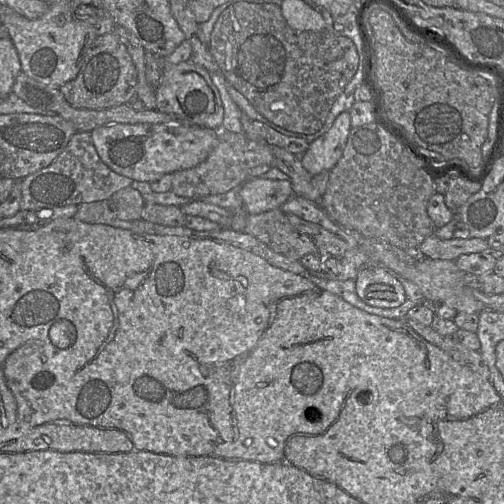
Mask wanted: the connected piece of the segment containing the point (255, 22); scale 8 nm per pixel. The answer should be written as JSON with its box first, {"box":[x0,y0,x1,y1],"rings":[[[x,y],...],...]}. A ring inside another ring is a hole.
{"box":[208,1,359,134],"rings":[[[240,1],[226,8],[214,24],[208,49],[224,79],[240,92],[257,112],[280,127],[302,134],[314,134],[322,128],[333,103],[342,94],[346,85],[356,73],[359,64],[359,56],[351,39],[337,36],[326,29],[321,31],[298,31],[292,29],[284,19],[281,7],[268,2],[249,3]]]}

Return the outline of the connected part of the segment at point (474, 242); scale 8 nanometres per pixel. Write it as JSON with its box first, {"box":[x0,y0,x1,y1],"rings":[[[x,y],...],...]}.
{"box":[419,233,492,261],"rings":[[[434,233],[429,235],[419,246],[420,256],[433,259],[455,261],[463,254],[492,251],[486,239],[483,238],[451,238],[442,240]]]}

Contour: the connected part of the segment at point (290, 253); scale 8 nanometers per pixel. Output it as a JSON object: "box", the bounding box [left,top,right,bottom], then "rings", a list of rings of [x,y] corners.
{"box":[243,208,318,261],"rings":[[[280,208],[247,214],[243,232],[255,237],[274,252],[295,261],[306,254],[318,254],[313,238],[298,232]]]}

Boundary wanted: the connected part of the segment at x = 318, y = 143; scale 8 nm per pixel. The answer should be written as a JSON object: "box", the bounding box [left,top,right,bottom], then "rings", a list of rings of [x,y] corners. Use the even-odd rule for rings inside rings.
{"box":[296,112,350,175],"rings":[[[342,112],[325,134],[310,142],[302,155],[296,155],[310,175],[330,171],[336,165],[343,154],[350,130],[350,113]]]}

